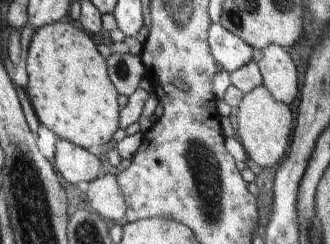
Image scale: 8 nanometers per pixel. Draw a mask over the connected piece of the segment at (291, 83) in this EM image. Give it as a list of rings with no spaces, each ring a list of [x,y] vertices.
[[[267,45],[256,63],[264,86],[275,101],[289,106],[297,97],[299,81],[297,69],[289,53],[279,45]]]

